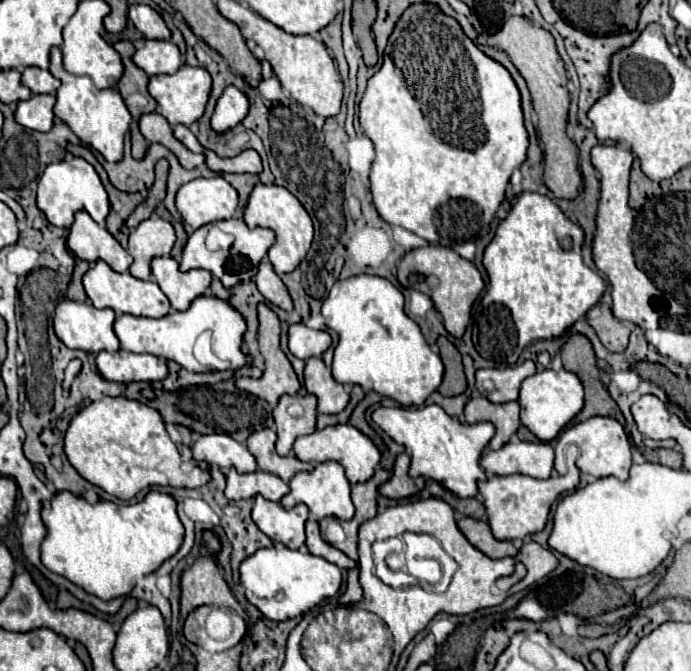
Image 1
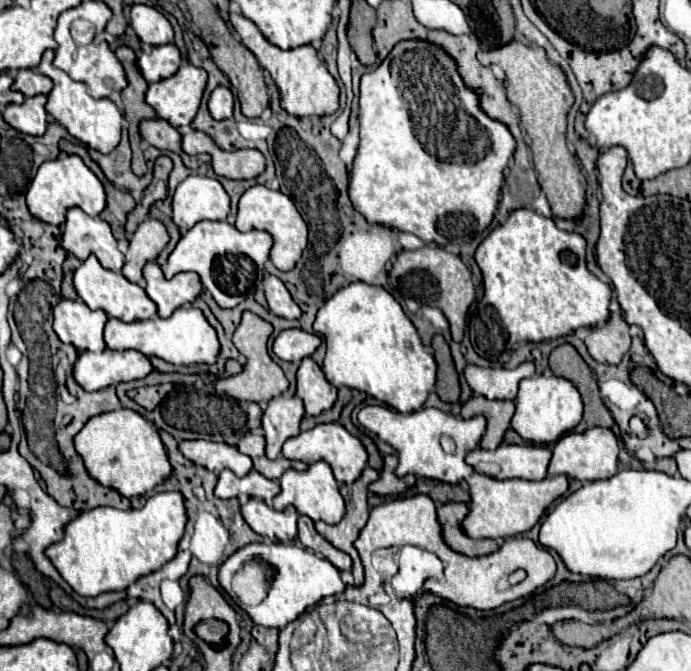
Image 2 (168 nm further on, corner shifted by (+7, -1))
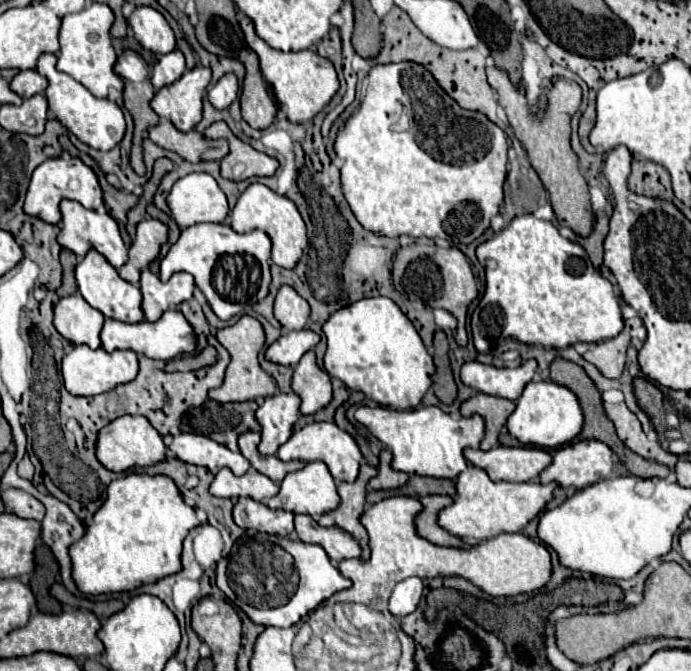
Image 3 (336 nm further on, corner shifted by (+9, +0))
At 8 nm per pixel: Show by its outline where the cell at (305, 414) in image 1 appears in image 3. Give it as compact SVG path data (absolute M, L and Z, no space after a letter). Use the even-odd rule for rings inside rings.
M276 392L264 400L264 404L256 410L256 420L262 426L262 442L258 446L260 454L268 456L278 452L278 448L290 438L298 414L300 398L294 392Z

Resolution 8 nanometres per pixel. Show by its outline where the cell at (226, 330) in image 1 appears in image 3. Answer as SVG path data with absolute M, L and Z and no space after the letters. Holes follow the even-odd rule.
M166 310L160 316L160 320L156 320L156 322L142 320L138 324L126 324L126 322L118 322L118 320L108 318L104 322L100 338L102 338L102 348L106 352L134 350L136 354L144 354L154 360L172 360L180 354L192 354L196 348L196 334L194 334L192 326L186 322L184 314L180 314L178 310Z

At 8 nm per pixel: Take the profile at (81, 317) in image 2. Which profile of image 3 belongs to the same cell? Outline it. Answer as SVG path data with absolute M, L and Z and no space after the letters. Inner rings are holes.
M80 292L60 298L54 306L54 326L72 344L86 344L90 348L100 348L100 330L104 316L92 310Z

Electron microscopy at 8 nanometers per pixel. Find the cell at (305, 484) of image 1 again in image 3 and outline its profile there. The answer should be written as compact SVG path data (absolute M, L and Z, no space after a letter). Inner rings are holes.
M308 462L302 470L286 474L286 478L280 484L280 492L268 500L268 506L274 510L280 508L294 514L308 514L314 520L318 520L320 514L334 510L338 504L340 504L340 498L336 492L336 484L324 462Z

